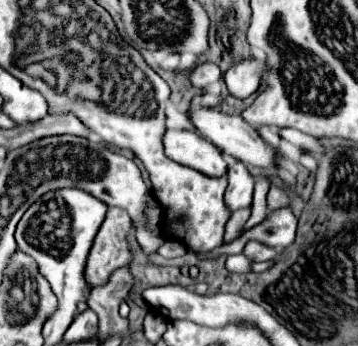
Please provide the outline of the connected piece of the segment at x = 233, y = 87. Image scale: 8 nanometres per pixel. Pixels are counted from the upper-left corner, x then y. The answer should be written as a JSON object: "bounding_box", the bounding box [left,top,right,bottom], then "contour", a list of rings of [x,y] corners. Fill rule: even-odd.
{"bounding_box":[224,59,264,99],"contour":[[[246,59],[236,63],[224,73],[226,89],[232,97],[246,99],[260,87],[260,75],[264,71],[264,63],[258,59]]]}

